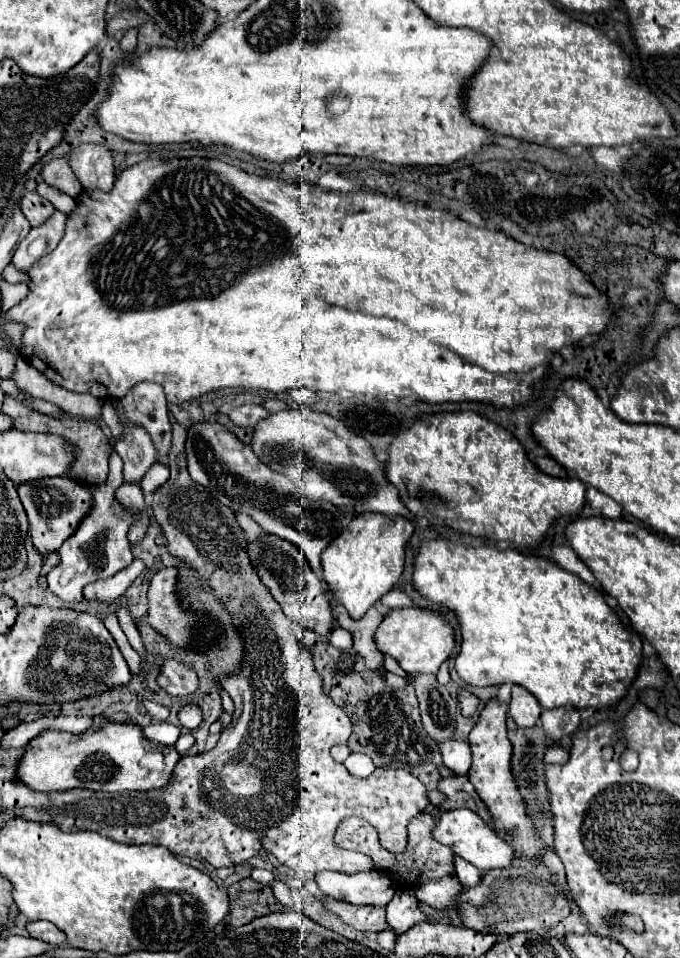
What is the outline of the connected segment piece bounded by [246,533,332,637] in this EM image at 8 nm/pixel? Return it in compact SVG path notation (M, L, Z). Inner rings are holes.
M264 533L260 541L248 543L246 553L260 581L270 589L272 597L280 603L282 611L290 619L294 619L300 627L308 627L316 631L316 635L328 637L332 629L332 611L328 605L330 597L328 597L324 583L318 579L316 573L312 573L304 553L300 553L300 549L296 549L296 545L292 545L290 541L270 535L270 533Z

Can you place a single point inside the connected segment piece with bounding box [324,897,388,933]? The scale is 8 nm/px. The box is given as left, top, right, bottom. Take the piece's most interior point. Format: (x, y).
(373, 919)

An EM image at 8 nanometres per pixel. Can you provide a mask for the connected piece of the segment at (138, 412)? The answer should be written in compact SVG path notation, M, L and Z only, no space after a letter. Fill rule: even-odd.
M138 383L134 385L124 397L122 397L124 411L128 413L130 421L136 421L144 425L154 439L154 445L158 449L158 461L168 455L170 449L170 419L168 419L168 407L166 397L160 385L156 383Z

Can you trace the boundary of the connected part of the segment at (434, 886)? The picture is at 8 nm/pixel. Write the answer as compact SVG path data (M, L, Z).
M446 875L442 879L436 881L426 881L426 883L418 883L414 891L416 899L422 903L428 903L436 909L448 909L452 905L452 901L456 899L458 891L460 891L460 881L456 875Z

